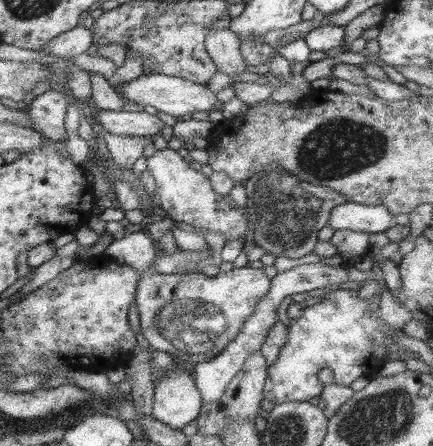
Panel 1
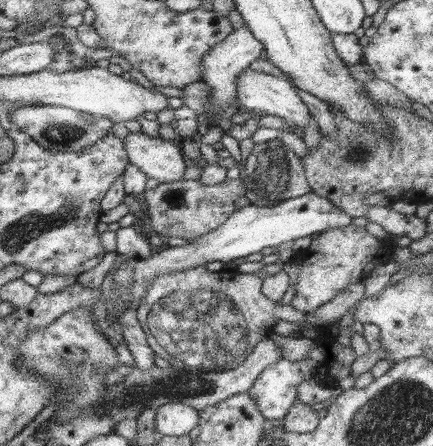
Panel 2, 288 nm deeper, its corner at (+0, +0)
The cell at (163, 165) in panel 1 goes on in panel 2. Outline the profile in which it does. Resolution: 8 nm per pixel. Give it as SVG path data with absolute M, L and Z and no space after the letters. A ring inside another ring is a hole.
M129 134L123 146L129 164L137 166L143 174L155 178L159 184L181 180L187 160L179 140L167 142L161 138L149 138L147 134Z

